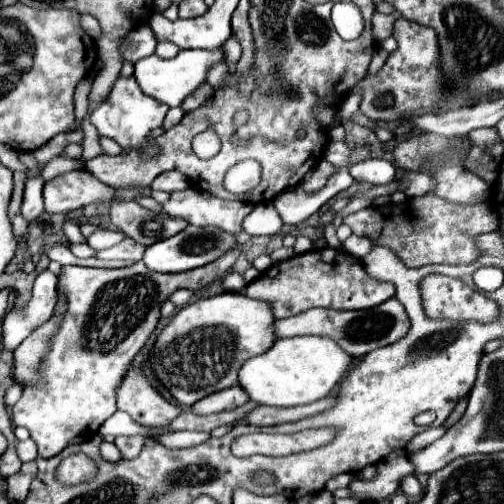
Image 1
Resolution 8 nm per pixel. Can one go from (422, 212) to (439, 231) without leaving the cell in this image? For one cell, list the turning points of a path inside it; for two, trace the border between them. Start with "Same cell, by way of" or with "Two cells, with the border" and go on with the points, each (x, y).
Same cell, by way of (441, 223)

